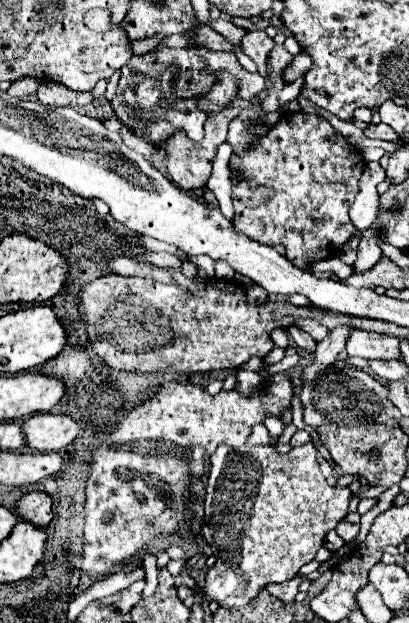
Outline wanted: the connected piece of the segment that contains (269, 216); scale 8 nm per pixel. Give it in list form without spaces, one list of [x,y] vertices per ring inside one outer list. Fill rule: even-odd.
[[[287,112],[279,118],[279,122],[269,130],[269,136],[251,148],[247,154],[233,156],[231,164],[237,164],[241,172],[245,172],[245,180],[233,186],[233,208],[235,220],[233,226],[237,232],[245,232],[249,238],[261,244],[283,244],[285,256],[291,264],[305,268],[305,264],[327,258],[351,238],[357,236],[355,226],[349,220],[349,208],[353,198],[357,196],[359,176],[363,172],[365,162],[357,152],[325,118],[305,112]]]

